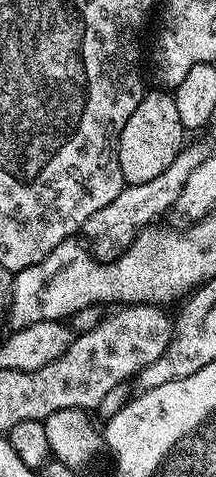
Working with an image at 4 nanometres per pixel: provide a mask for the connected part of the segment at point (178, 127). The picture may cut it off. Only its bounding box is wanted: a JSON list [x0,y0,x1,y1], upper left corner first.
[117,89,187,184]

